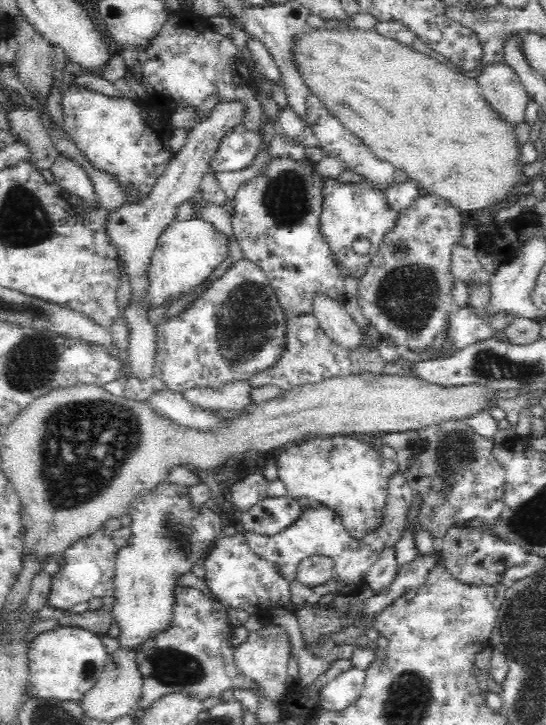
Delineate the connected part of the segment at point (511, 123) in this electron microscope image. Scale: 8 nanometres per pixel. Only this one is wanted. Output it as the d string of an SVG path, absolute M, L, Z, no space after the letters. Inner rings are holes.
M508 64L488 66L475 79L479 94L504 125L516 129L524 120L528 94Z

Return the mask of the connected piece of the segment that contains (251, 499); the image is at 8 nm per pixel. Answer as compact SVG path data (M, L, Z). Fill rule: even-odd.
M261 472L247 475L230 487L229 500L234 509L248 512L257 502L264 500L269 481Z

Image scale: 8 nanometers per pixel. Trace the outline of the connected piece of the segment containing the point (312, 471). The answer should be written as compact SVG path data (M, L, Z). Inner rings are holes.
M334 435L290 444L275 460L277 479L294 500L308 498L313 505L333 510L341 518L344 529L353 538L361 540L380 526L389 480L399 472L397 461L384 458L379 445L372 441L373 437Z

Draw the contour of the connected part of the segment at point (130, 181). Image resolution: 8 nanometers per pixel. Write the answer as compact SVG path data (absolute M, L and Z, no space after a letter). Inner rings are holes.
M73 83L62 91L61 105L64 116L64 133L79 150L85 161L94 170L99 170L100 173L111 177L116 185L120 185L122 191L128 191L124 200L126 204L140 204L146 201L158 178L164 174L174 153L170 147L166 147L158 132L148 127L139 106L134 105L133 98L107 97L86 88L78 88Z

